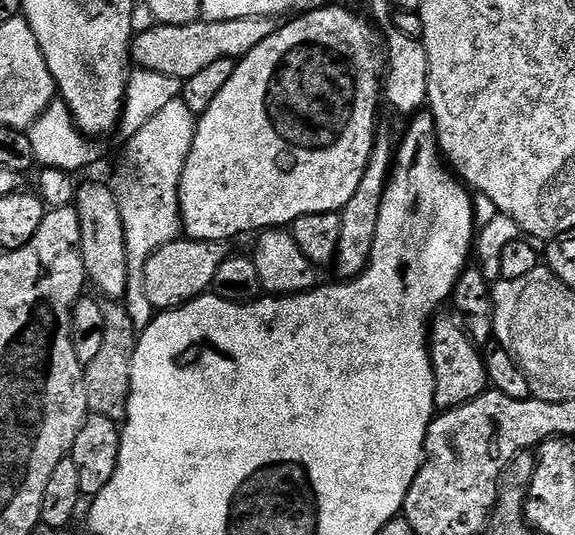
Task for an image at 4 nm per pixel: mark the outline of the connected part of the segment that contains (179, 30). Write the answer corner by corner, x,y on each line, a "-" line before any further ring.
244,17
243,19
227,19
226,21
207,21
198,19
190,25
152,26
136,34
131,46
131,61
138,69
146,69
158,73
161,77
174,77
184,83
191,75
199,75
211,63
220,61
236,62
246,57
263,39
267,39
279,27
271,17

